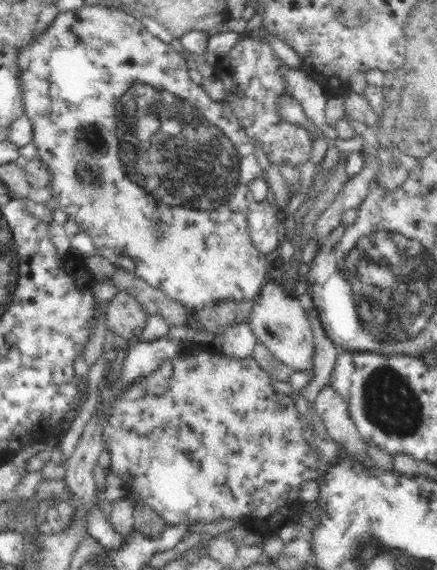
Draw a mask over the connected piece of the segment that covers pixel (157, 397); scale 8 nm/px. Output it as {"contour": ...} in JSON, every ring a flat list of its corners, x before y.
{"contour":[[192,345,188,347,188,349,184,349,182,354,179,354,172,358,171,360,165,361,160,365,159,369,156,369,154,373,150,376,146,376,142,378,138,383,131,383,125,390,122,390,114,399,106,400,106,397,102,397,97,404,97,414,105,413,108,415,107,422,103,425,103,442,104,447,110,453,111,464,109,465,109,469,111,469,120,479,123,481,124,487,135,495,137,495,141,500,143,505,147,510,153,510,157,512,160,516,163,517,165,523,167,525,176,525,178,523,194,523,194,521,206,521,206,523,212,523,214,519,227,519,228,522,235,523,239,519,246,519,246,521,257,521,260,523,264,529,270,529,270,527,276,527,276,525,280,525,282,523,282,519,286,519,288,515,292,515,292,511,294,511,294,505,298,505,300,503,299,495,300,495,300,487,304,485,307,481,316,480,320,476,318,472,318,456,316,450,314,450,308,441,306,440,306,435,304,434,303,424,301,420,301,415,298,413,298,409,294,404,294,400,292,400,292,396,282,394,276,389,274,389,274,385,272,384,272,378,267,374,266,369,260,368,260,365,254,360,253,357,249,355,238,355,238,354,229,354,224,351,215,351,214,353,208,353,208,351,202,351,202,347,197,347,196,345]]}

